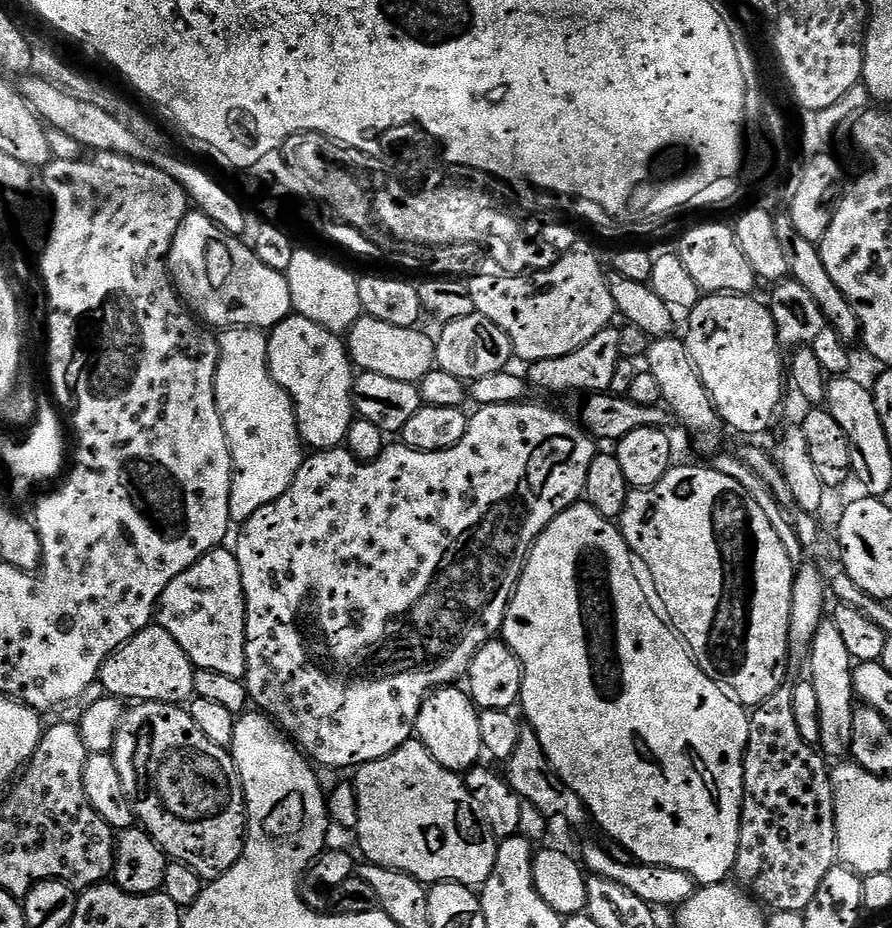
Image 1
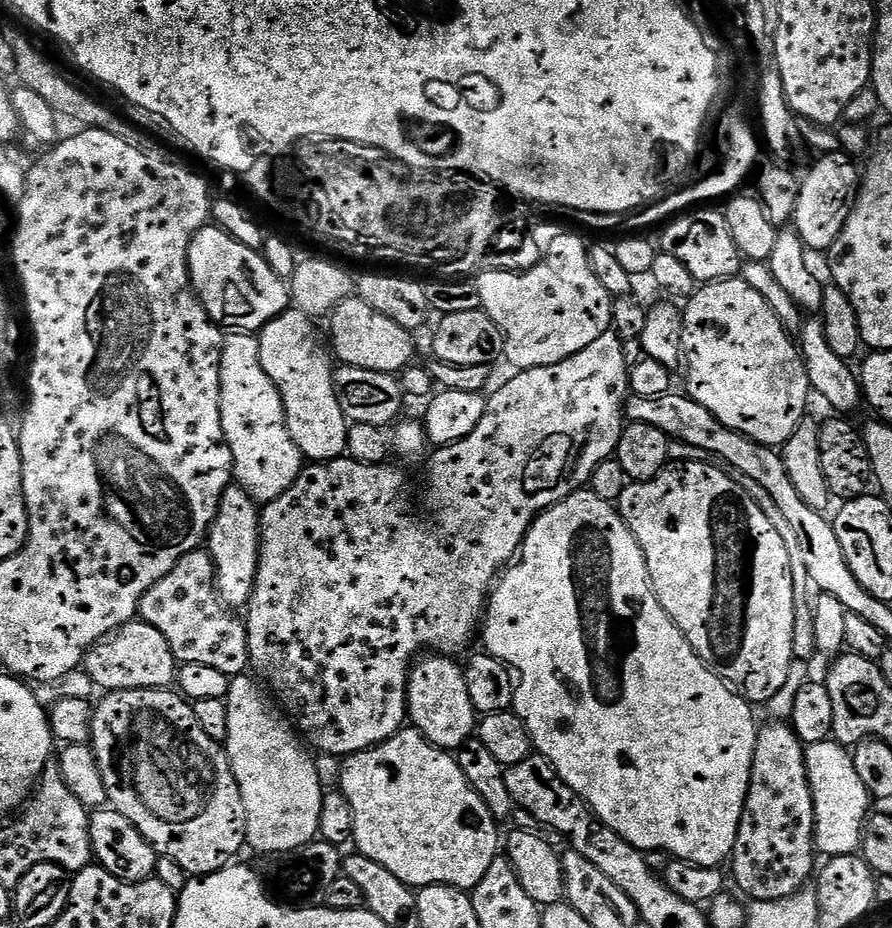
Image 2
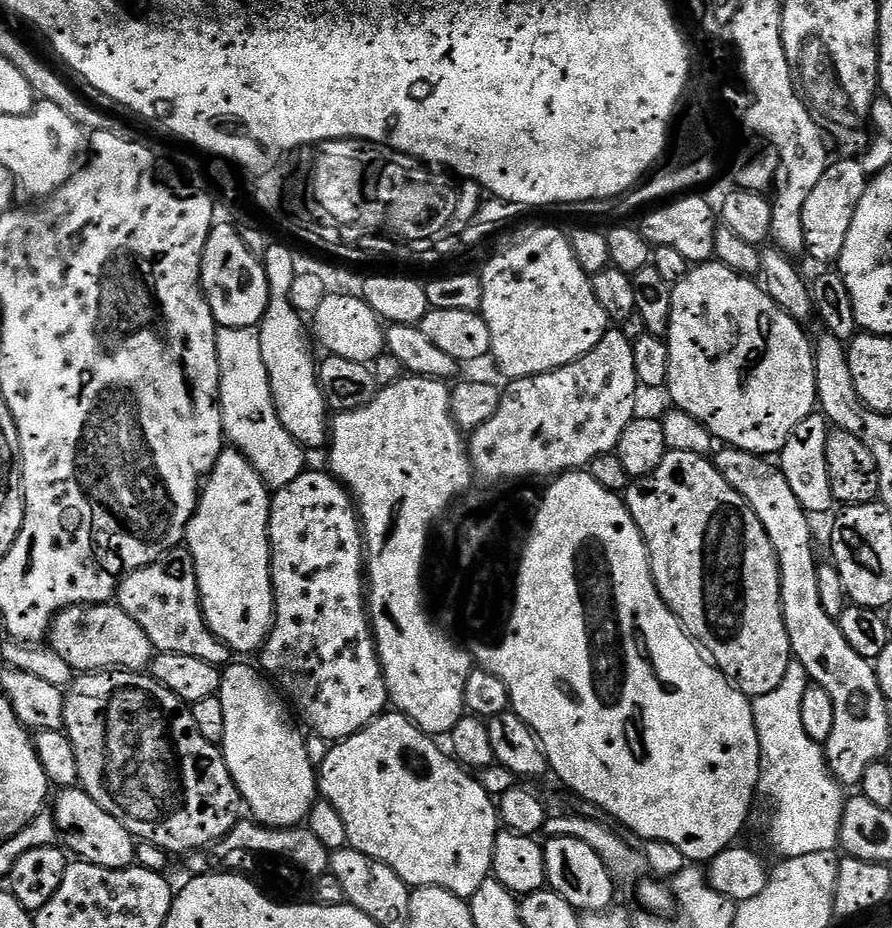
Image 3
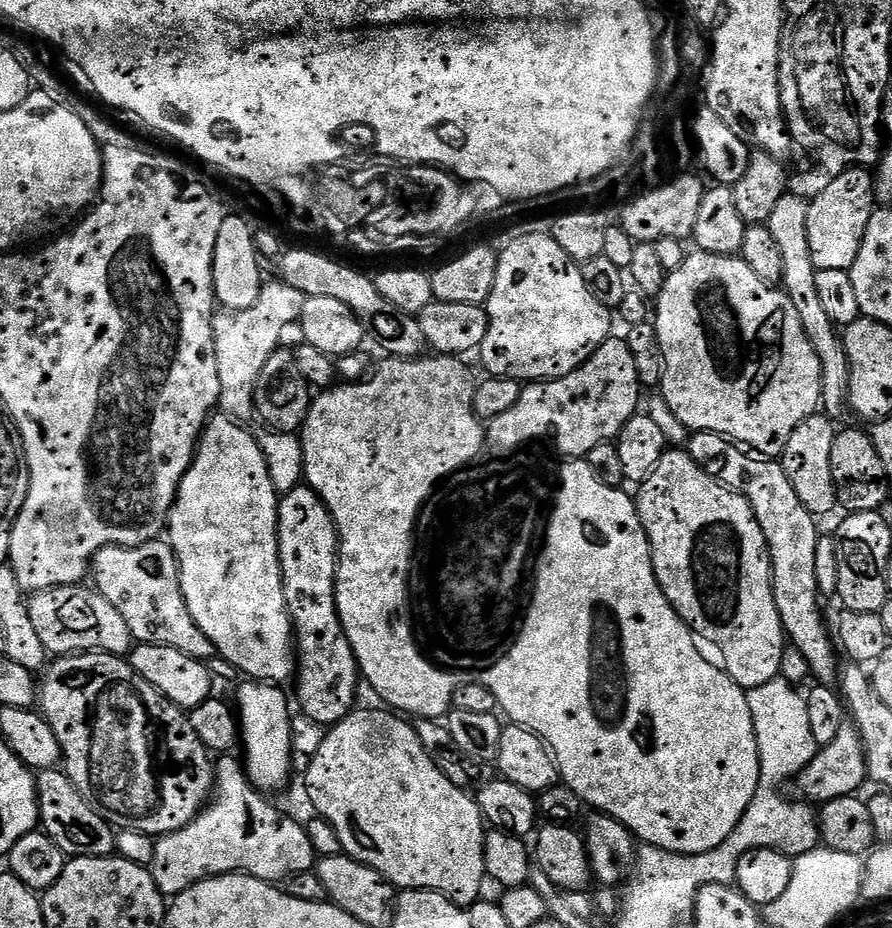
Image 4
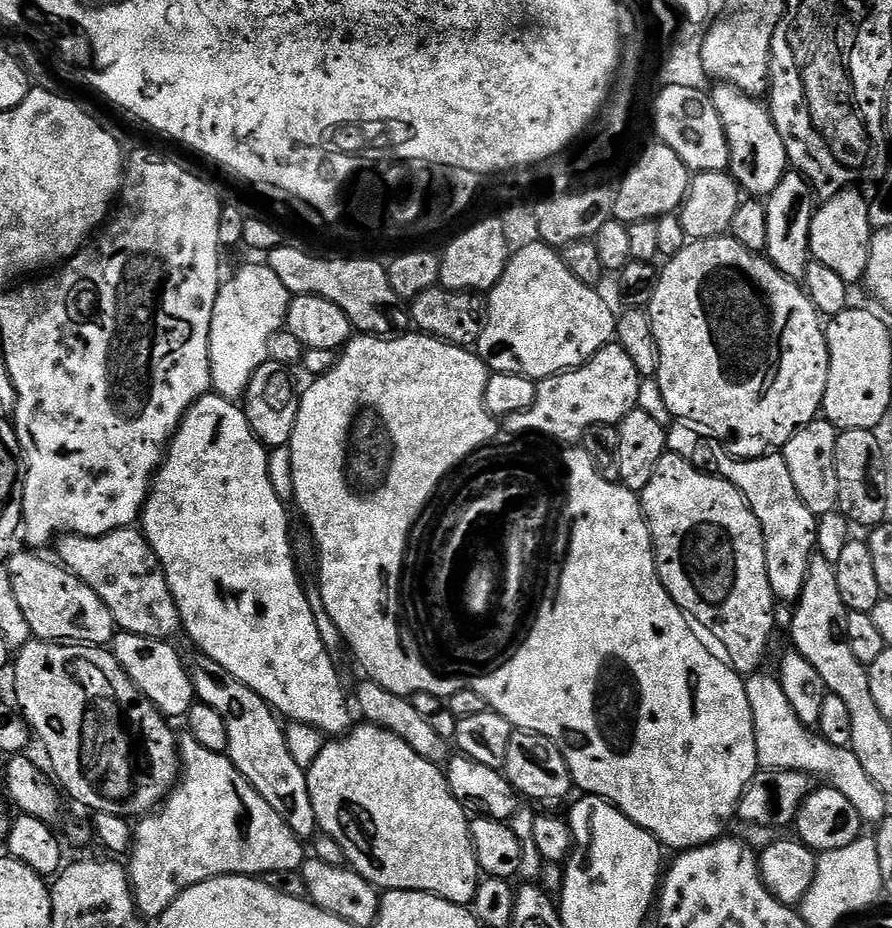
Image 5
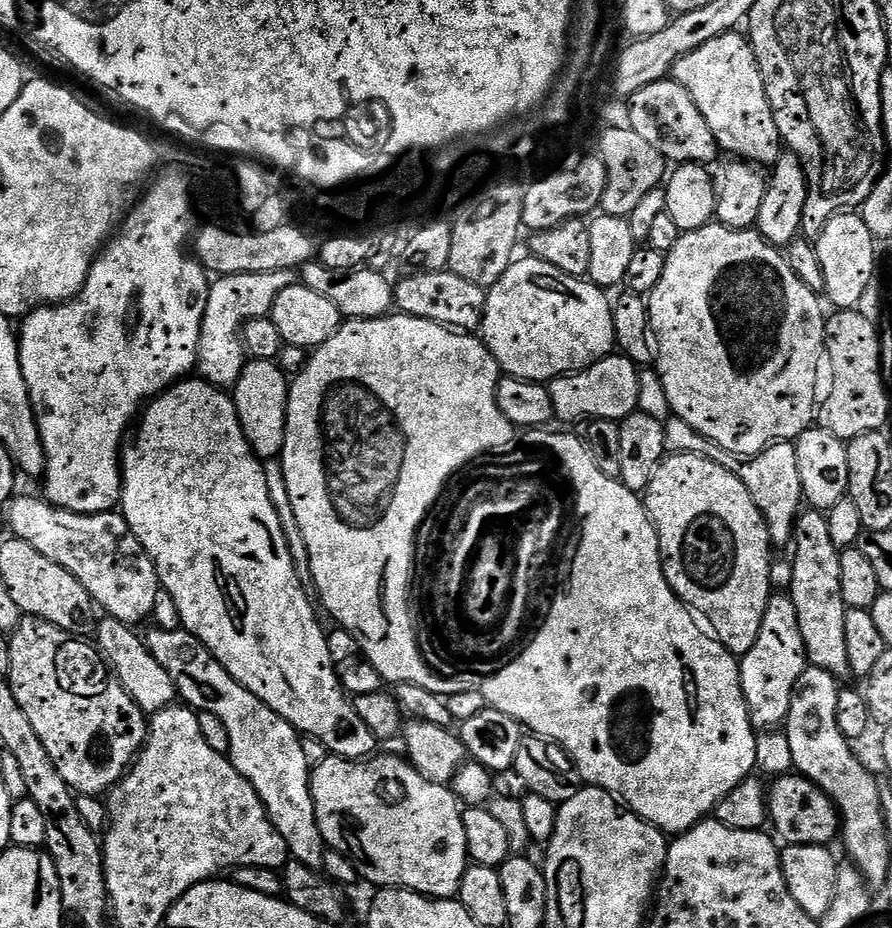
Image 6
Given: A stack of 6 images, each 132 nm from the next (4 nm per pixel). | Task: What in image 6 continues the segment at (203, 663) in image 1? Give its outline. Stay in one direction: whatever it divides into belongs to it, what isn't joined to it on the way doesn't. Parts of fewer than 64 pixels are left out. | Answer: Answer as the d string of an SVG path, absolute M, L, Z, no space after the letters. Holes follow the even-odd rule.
M39 495L19 496L6 509L11 535L30 542L38 554L50 558L50 562L58 562L62 570L70 570L70 574L86 586L90 598L105 617L137 626L155 610L156 599L162 596L156 564L130 530L124 515L116 510L82 514L55 508Z

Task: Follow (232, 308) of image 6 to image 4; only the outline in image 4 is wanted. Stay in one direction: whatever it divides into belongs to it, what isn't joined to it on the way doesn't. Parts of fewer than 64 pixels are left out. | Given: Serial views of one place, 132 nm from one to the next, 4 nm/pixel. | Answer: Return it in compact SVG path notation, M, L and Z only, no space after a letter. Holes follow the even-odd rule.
M283 282L265 283L258 294L258 302L241 312L221 311L212 317L214 346L218 354L218 382L223 415L231 416L237 422L248 422L257 415L256 393L260 377L264 374L266 362L281 347L280 339L284 328L297 323L302 314L305 296L302 290Z

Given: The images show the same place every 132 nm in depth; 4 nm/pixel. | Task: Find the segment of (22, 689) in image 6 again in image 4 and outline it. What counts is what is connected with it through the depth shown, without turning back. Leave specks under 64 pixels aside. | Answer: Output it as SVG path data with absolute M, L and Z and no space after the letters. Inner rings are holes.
M77 652L70 656L53 659L47 665L43 676L38 684L38 708L44 719L48 721L49 726L54 730L54 734L60 743L63 771L67 772L68 777L72 779L72 785L84 795L84 799L109 824L120 830L132 828L135 832L142 832L147 836L159 838L182 830L195 816L199 816L204 811L214 795L216 786L216 769L213 757L205 744L198 738L198 734L194 732L189 713L185 709L179 708L177 704L170 703L160 691L154 686L150 686L150 682L146 682L146 678L139 676L125 657L112 656L109 652Z

